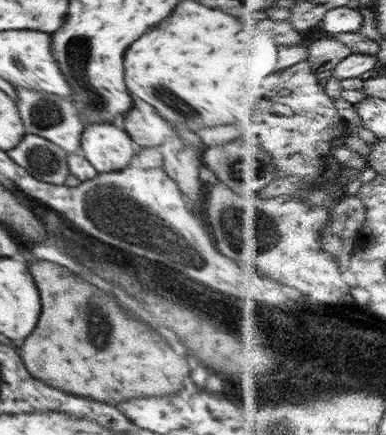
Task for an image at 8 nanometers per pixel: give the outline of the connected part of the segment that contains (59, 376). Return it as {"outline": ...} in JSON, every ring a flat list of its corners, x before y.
{"outline":[[33,262,29,266,31,276,41,294,41,318,31,336,17,346,20,357,29,374,57,390,77,392,77,396,85,396,97,402,131,401,140,396,169,396,184,388,183,380,192,370,187,358,179,356,165,338,161,338,155,330,145,324,127,318,117,306,111,294,95,288,93,284,71,276,71,272,63,266,51,262]]}

